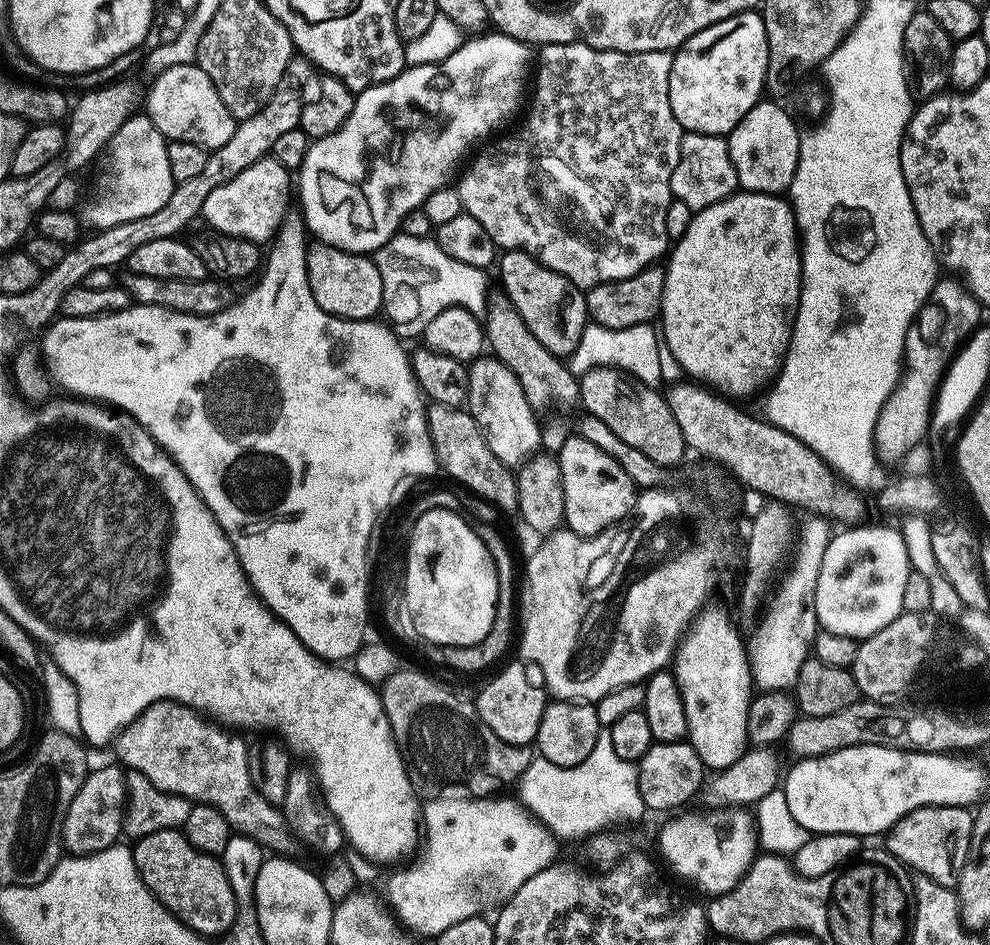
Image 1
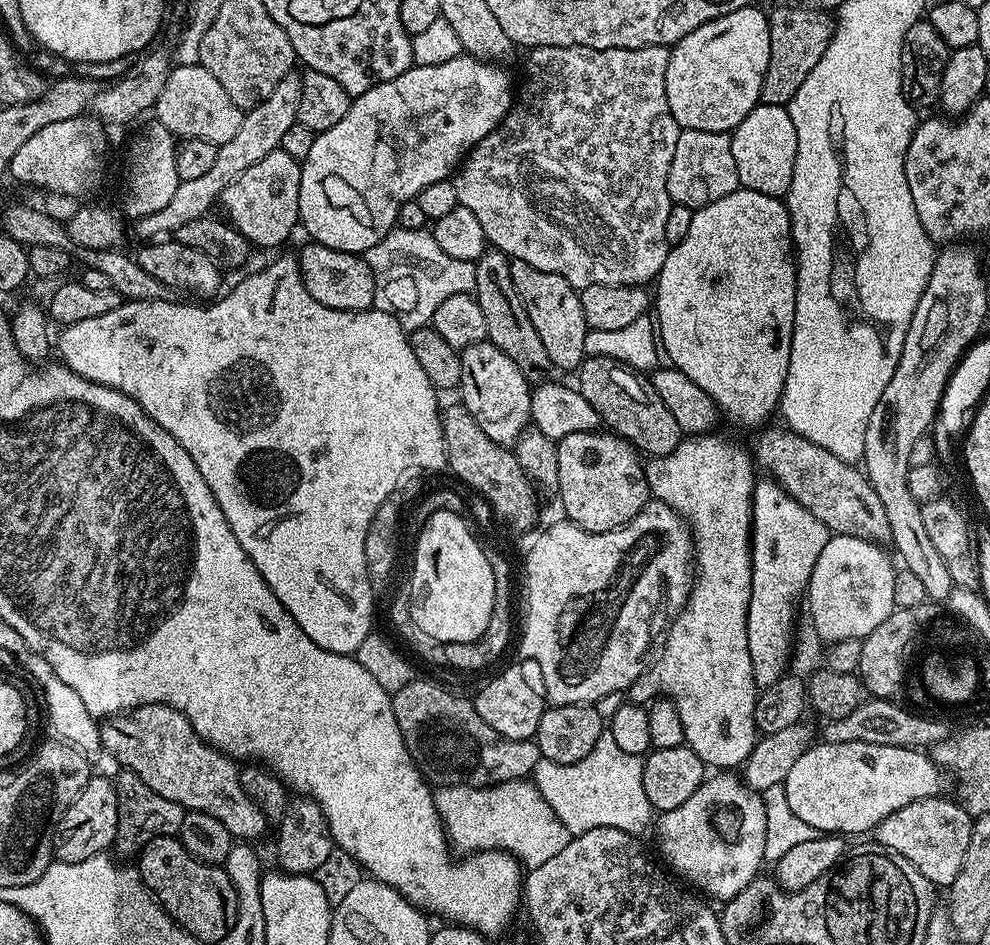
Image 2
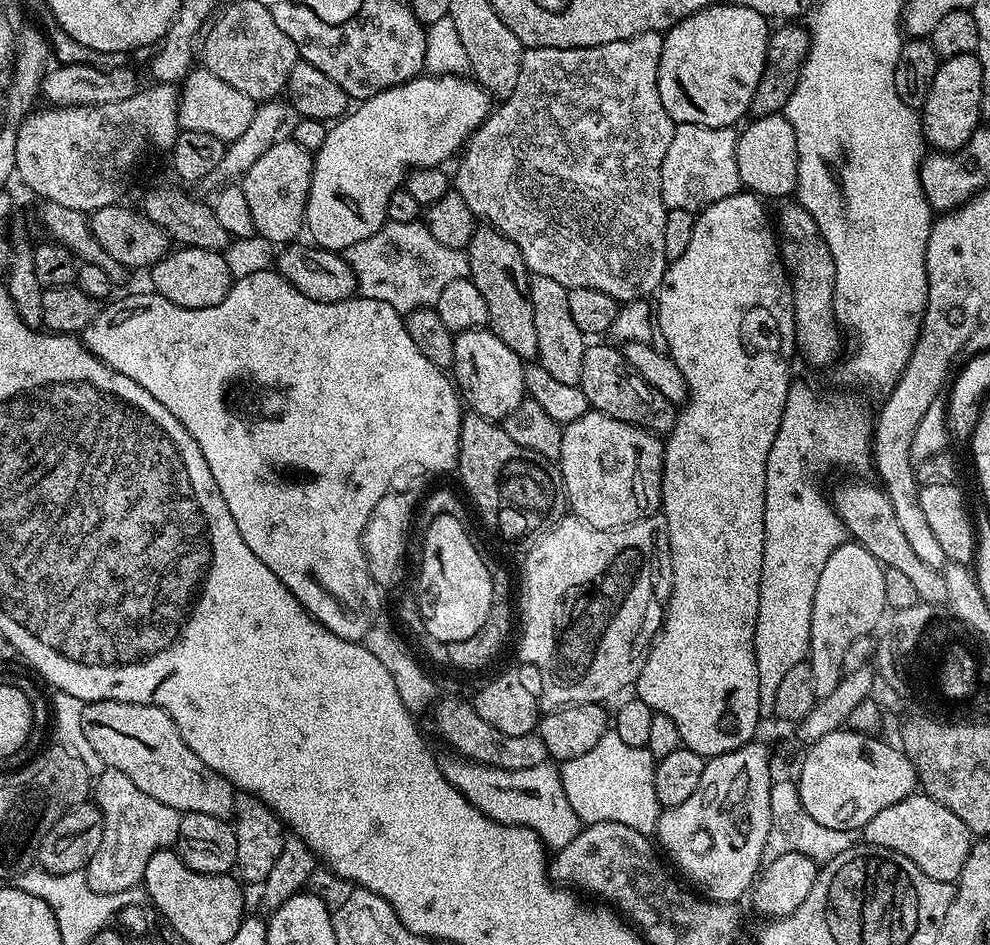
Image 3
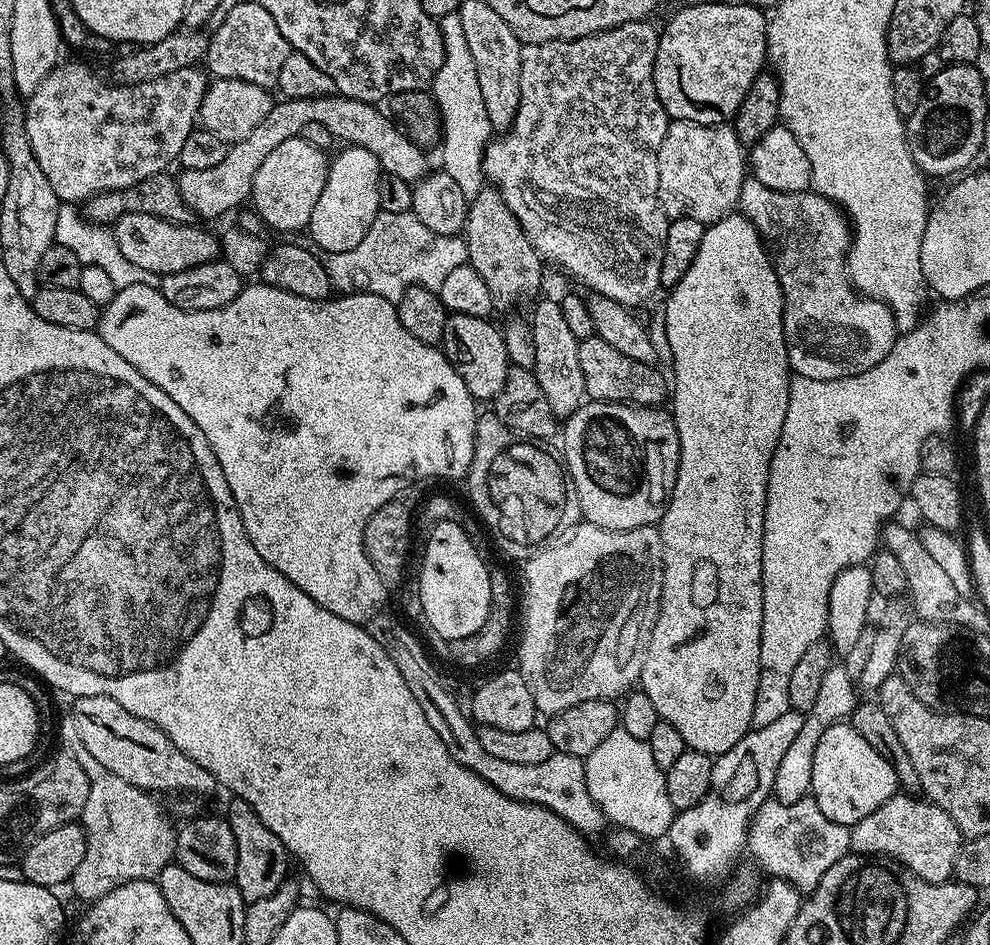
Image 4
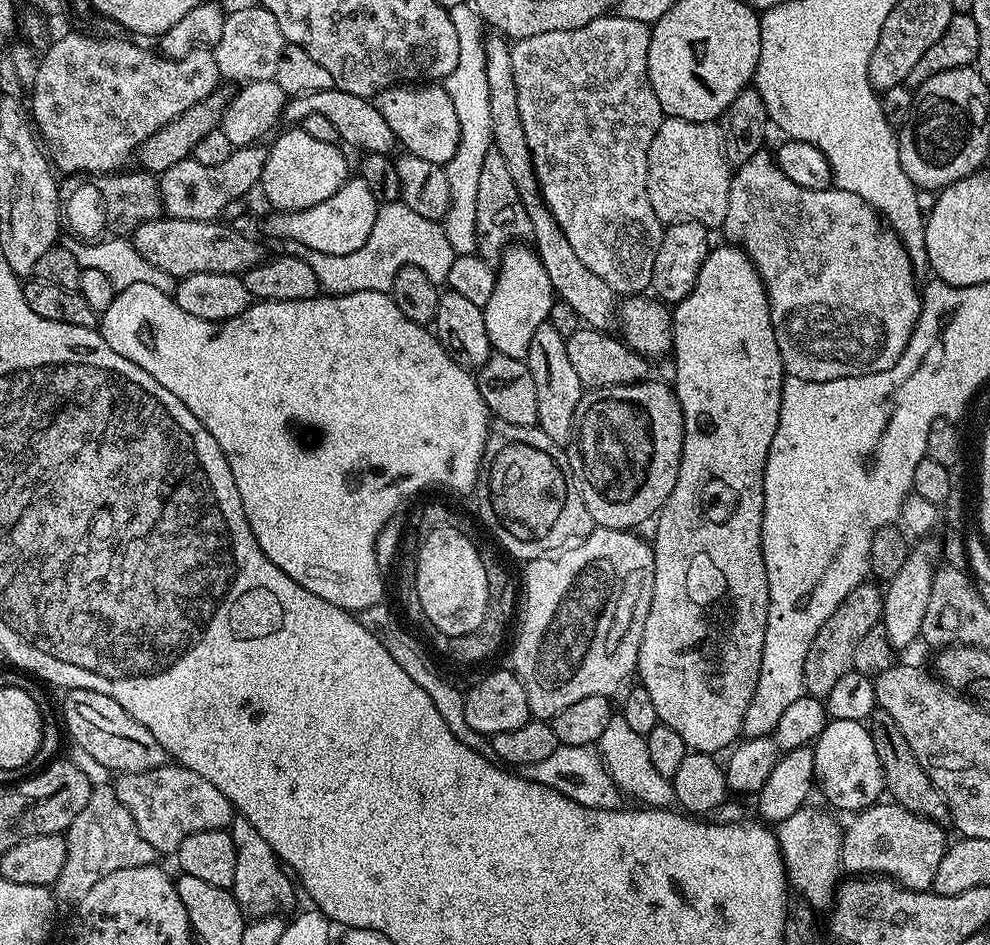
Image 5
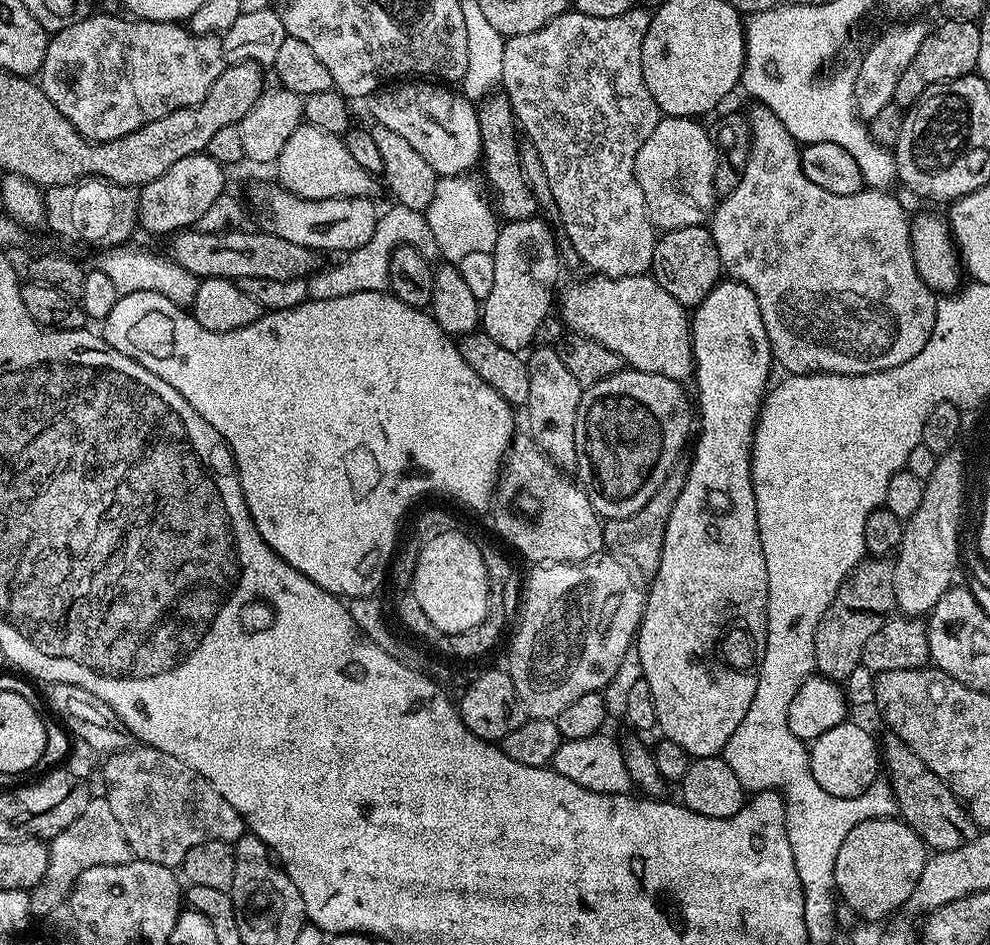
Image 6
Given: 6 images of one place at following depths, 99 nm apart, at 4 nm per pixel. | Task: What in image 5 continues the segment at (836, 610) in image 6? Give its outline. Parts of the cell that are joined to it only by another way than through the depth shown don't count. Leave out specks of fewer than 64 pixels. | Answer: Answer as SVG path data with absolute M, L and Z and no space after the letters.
M865 582L850 590L838 610L834 610L834 614L822 622L818 634L814 634L814 642L810 642L810 650L806 650L804 667L804 691L809 697L826 698L830 690L834 690L838 678L853 671L854 649L871 628L881 623L884 614L884 598L881 589L875 586L875 583Z

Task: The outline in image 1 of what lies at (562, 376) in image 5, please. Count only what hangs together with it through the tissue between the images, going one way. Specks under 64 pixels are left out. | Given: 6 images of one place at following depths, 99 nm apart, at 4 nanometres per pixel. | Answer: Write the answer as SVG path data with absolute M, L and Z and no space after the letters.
M508 250L499 257L500 284L503 295L522 314L522 322L530 326L530 334L546 346L555 356L567 358L578 346L582 338L582 330L590 322L588 315L588 297L574 282L570 282L562 274L542 266L528 252Z

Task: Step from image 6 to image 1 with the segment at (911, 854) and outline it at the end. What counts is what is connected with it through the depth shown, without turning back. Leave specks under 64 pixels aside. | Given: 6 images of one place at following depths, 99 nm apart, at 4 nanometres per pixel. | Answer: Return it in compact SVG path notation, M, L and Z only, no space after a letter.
M958 806L919 808L906 814L906 818L902 818L893 828L888 829L887 850L913 873L930 878L947 888L955 889L968 861L968 851L972 845L973 819L973 813L968 808Z

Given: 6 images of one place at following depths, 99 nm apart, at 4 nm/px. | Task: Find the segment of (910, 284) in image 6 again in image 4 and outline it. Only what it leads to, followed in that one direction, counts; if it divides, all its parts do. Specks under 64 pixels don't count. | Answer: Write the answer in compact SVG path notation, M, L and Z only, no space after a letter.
M748 178L740 191L738 212L752 223L754 230L758 230L782 286L784 337L789 369L797 376L837 380L862 374L878 366L878 362L882 362L882 358L886 358L886 354L890 354L896 345L896 320L892 311L880 300L861 298L848 279L847 262L848 250L852 247L852 230L842 209L833 200L827 200L814 190L779 192Z

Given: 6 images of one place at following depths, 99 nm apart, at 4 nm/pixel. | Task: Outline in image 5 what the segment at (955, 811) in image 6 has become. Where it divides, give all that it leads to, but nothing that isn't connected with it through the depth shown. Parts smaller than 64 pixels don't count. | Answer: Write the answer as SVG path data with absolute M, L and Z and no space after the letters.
M878 708L869 716L868 729L874 740L874 750L877 751L878 762L882 762L887 795L906 810L924 816L927 820L947 821L949 819L948 804L944 800L944 795L937 790L934 782L930 782L926 770L922 770L918 758L914 758L914 752L910 749L909 742L903 737L902 730L898 729L894 718Z

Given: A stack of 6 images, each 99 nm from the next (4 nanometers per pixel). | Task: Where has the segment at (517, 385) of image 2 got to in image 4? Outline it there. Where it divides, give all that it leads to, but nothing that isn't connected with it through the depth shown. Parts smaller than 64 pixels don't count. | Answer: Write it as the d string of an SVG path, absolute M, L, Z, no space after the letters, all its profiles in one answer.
M451 313L446 318L446 330L442 341L444 357L454 366L458 378L466 382L466 390L478 402L495 401L496 395L508 377L510 361L506 354L506 342L503 331L492 325L491 319L474 314Z

